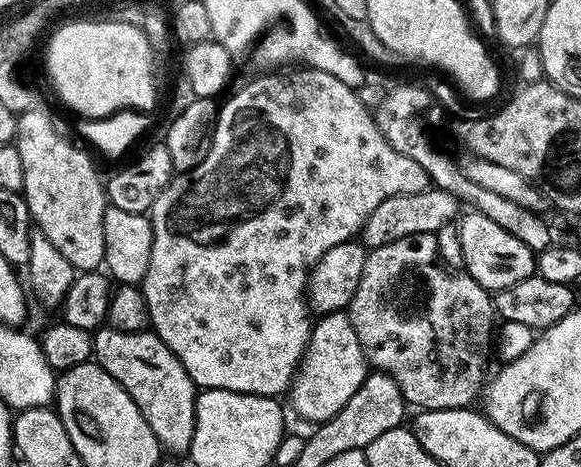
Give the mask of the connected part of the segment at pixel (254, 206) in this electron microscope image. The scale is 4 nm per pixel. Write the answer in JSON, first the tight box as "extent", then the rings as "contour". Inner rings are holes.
{"extent":[143,67,430,398],"contour":[[[297,67],[294,73],[273,71],[270,77],[257,77],[249,81],[229,102],[219,109],[219,117],[229,124],[233,137],[228,137],[221,127],[214,128],[211,148],[196,170],[194,181],[186,185],[174,184],[157,196],[157,202],[151,210],[153,227],[153,250],[149,256],[149,270],[143,278],[143,292],[149,306],[149,320],[152,332],[156,333],[163,343],[183,363],[187,375],[193,380],[198,390],[226,389],[247,395],[280,398],[293,384],[305,349],[309,346],[309,337],[313,334],[315,324],[311,316],[311,306],[307,296],[309,275],[319,263],[321,256],[331,247],[356,238],[365,228],[370,215],[391,195],[414,193],[430,188],[429,174],[407,159],[379,131],[374,114],[357,98],[358,94],[349,86],[344,86],[334,75],[308,67]]]}

